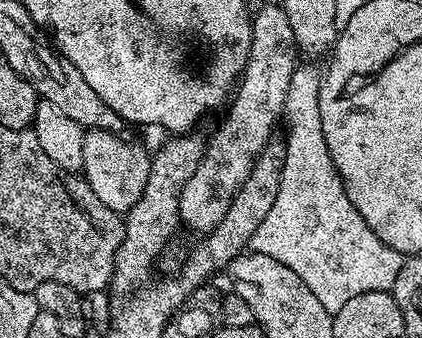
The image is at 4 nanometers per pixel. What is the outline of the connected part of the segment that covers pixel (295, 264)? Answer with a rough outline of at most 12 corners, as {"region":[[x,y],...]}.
{"region":[[292,71],[286,154],[249,248],[333,315],[393,290],[404,257],[352,207],[320,123]]}

